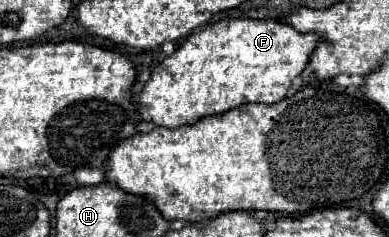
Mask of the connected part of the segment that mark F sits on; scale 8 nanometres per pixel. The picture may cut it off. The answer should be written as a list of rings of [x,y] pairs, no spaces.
[[[220,19],[194,31],[170,57],[152,69],[150,79],[142,83],[136,109],[140,115],[148,115],[158,127],[180,127],[204,115],[220,115],[244,103],[278,103],[284,99],[292,79],[306,67],[318,41],[320,37],[316,33],[298,33],[290,25],[274,19]]]

